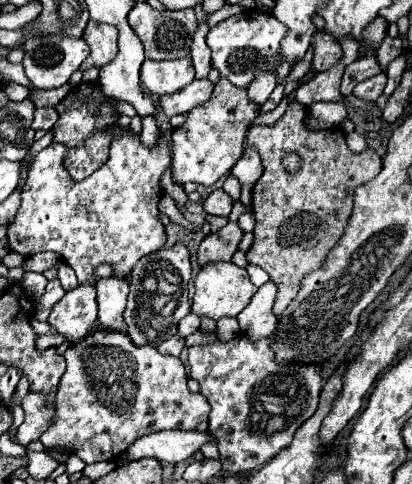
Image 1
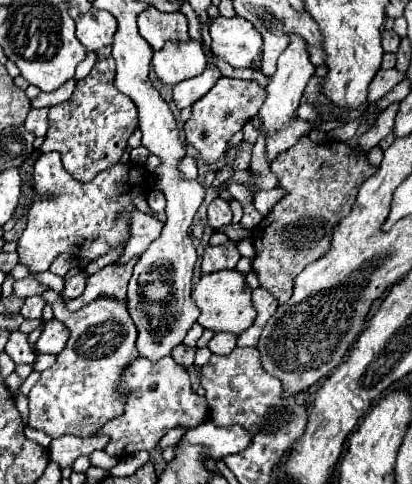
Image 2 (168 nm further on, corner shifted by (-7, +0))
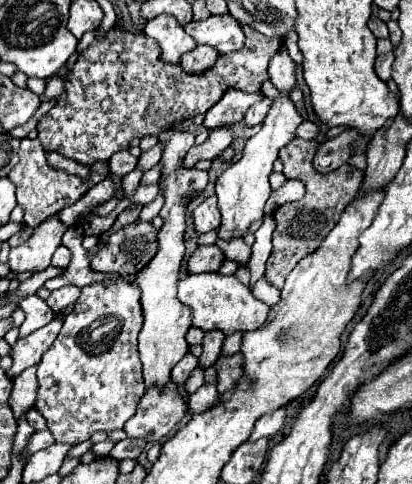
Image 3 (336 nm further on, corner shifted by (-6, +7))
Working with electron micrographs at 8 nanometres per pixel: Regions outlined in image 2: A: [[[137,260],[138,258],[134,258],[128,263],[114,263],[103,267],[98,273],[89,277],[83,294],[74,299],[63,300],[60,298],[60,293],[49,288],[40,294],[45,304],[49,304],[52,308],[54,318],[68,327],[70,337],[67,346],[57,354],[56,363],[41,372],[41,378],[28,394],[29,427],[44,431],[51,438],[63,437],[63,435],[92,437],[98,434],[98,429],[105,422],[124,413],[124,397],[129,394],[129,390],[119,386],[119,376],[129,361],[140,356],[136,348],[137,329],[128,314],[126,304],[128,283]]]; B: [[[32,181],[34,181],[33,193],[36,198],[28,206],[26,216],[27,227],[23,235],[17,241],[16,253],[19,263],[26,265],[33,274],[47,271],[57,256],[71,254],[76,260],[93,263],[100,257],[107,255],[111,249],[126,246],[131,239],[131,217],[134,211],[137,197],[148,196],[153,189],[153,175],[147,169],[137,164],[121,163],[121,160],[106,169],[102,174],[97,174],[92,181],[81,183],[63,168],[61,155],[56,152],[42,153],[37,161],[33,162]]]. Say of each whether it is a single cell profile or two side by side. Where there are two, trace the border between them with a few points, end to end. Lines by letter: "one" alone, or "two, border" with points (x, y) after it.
A: two, border (66, 300), (65, 305), (71, 311), (98, 297), (125, 302)
B: one

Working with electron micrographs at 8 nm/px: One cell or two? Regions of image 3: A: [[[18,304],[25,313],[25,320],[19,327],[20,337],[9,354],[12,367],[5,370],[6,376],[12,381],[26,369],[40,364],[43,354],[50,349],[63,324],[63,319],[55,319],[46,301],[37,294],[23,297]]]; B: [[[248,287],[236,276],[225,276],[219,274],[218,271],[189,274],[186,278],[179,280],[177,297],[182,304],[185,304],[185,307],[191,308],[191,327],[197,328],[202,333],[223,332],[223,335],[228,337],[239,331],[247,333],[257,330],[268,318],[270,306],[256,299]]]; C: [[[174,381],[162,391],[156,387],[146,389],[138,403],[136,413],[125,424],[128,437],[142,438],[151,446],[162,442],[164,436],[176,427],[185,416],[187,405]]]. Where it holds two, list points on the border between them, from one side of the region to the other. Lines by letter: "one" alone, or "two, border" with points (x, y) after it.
A: two, border (54, 319), (52, 318), (43, 326), (20, 337)
B: one
C: one

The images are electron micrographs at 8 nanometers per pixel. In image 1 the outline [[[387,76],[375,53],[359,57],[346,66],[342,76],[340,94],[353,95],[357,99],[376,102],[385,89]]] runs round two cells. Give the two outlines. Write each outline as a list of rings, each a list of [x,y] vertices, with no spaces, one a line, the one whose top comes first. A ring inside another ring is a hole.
[[[375,53],[359,57],[353,63],[346,66],[342,76],[340,94],[343,96],[353,95],[353,89],[365,79],[372,78],[375,75],[384,72],[378,62]]]
[[[382,72],[360,82],[360,84],[353,89],[353,94],[357,99],[376,102],[376,99],[383,94],[386,82],[387,76],[385,72]]]

